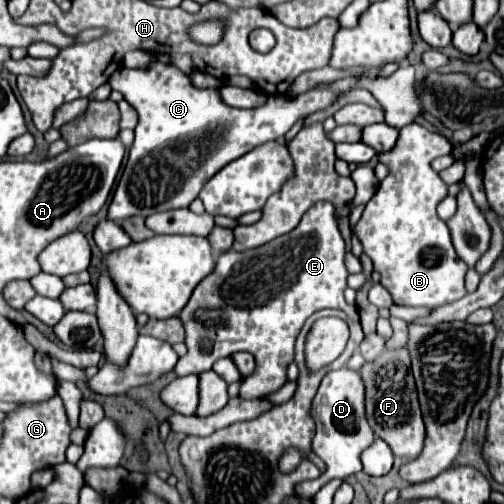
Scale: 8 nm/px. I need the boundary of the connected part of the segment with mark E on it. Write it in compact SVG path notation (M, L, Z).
M329 201L315 203L291 233L273 239L263 247L243 251L243 253L231 249L219 255L215 271L195 287L187 307L179 315L185 325L185 333L187 333L185 345L189 347L189 351L185 357L177 361L173 373L177 377L189 373L203 373L209 371L213 363L221 357L229 357L237 351L249 351L255 355L257 369L255 375L245 377L239 395L243 399L261 399L265 395L279 391L287 383L287 367L293 361L293 347L295 347L297 333L301 331L303 323L311 313L325 307L335 307L355 315L356 317L351 318L359 320L358 312L349 310L350 306L343 297L347 289L347 277L349 271L345 267L345 241L337 227L335 205L331 205Z

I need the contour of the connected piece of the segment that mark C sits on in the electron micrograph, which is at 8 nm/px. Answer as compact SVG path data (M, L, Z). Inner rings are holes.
M153 61L153 67L143 71L123 67L109 77L109 85L119 91L139 115L135 141L107 211L107 219L117 225L135 215L149 217L159 211L189 207L205 181L227 163L261 143L283 137L299 117L307 117L335 101L335 93L311 89L291 101L287 101L285 95L271 95L261 107L237 109L225 105L217 89L197 89L175 65L167 67L159 61Z

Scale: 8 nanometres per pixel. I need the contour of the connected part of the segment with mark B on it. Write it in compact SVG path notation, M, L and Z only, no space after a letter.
M411 123L399 131L399 139L391 151L379 153L379 161L389 167L389 175L365 205L355 233L363 243L363 251L371 257L375 271L379 271L381 285L397 305L433 309L467 294L464 279L467 265L457 257L449 241L449 227L435 211L441 199L447 197L447 183L443 183L431 165L425 165L425 161L449 155L451 151L453 145L449 139L427 131L419 123Z

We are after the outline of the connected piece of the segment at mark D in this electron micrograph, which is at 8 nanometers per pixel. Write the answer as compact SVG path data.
M349 367L329 371L323 377L321 387L313 401L313 417L315 417L315 425L317 425L317 433L313 437L313 451L315 451L315 455L319 455L325 461L327 471L317 479L302 482L295 487L298 496L308 499L313 498L321 487L329 482L329 479L333 479L333 477L345 479L349 475L363 471L361 453L377 439L375 431L371 431L371 425L367 423L367 417L365 417L363 379L361 379L359 371L353 371Z

